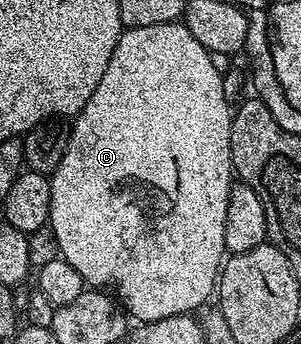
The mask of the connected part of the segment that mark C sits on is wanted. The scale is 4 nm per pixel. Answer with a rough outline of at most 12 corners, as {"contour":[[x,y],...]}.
{"contour":[[181,21],[123,29],[50,178],[83,283],[211,301],[232,106]]}

